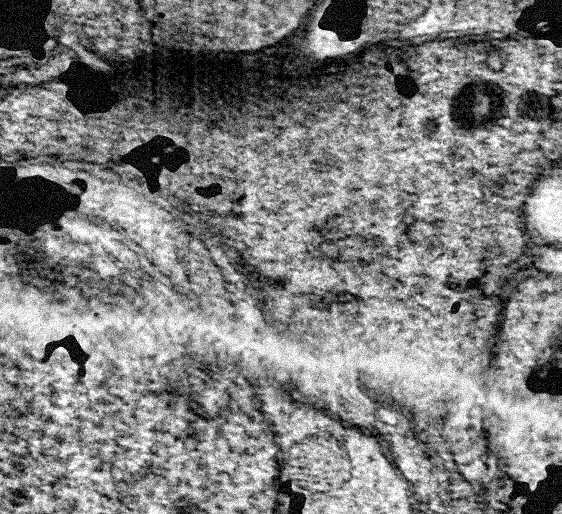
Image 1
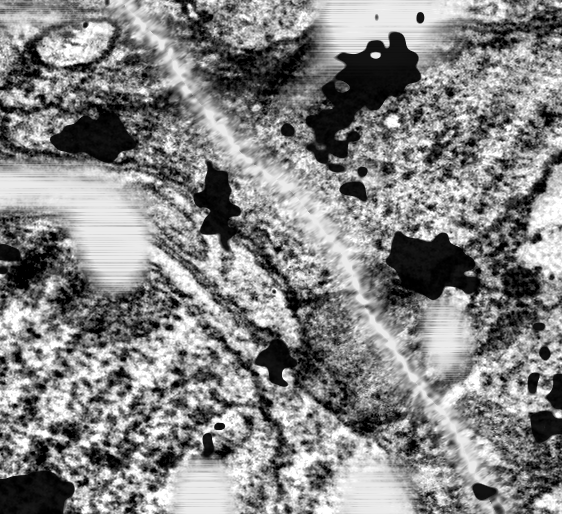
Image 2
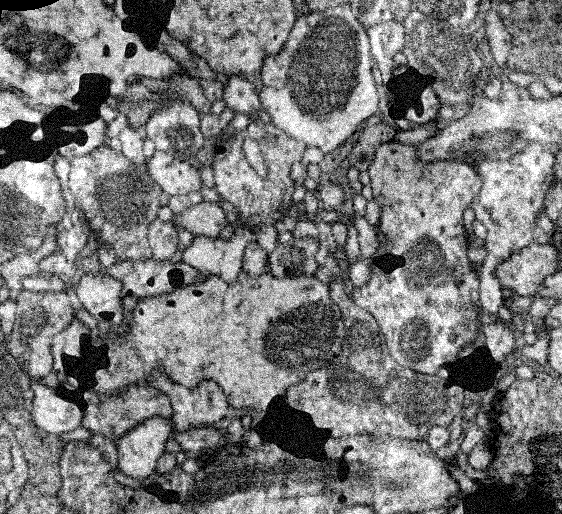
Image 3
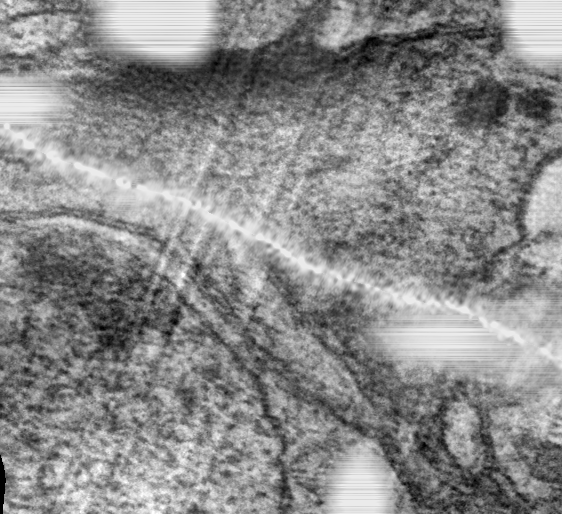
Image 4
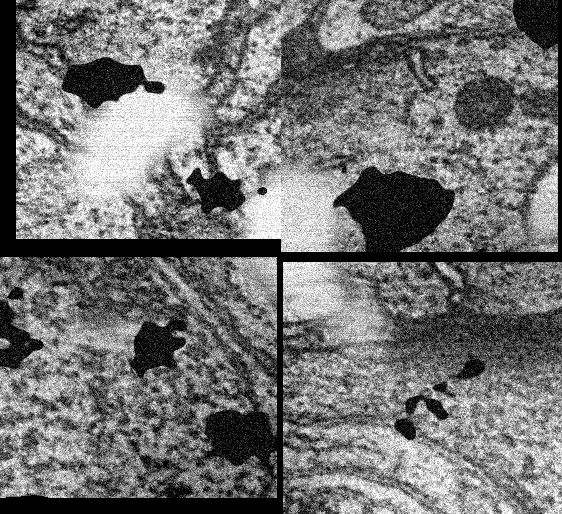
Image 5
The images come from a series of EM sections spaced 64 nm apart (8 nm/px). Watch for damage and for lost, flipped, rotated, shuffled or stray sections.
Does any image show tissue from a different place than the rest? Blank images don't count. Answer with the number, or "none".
3

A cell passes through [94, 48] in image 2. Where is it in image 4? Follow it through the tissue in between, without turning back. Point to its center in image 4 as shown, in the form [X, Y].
[23, 38]

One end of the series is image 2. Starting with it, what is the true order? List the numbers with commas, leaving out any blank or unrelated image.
2, 4, 5, 1

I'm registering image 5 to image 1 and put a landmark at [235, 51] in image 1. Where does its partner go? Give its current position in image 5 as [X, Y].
[527, 313]

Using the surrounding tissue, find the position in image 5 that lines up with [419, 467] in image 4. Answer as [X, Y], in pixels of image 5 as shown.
[143, 187]

